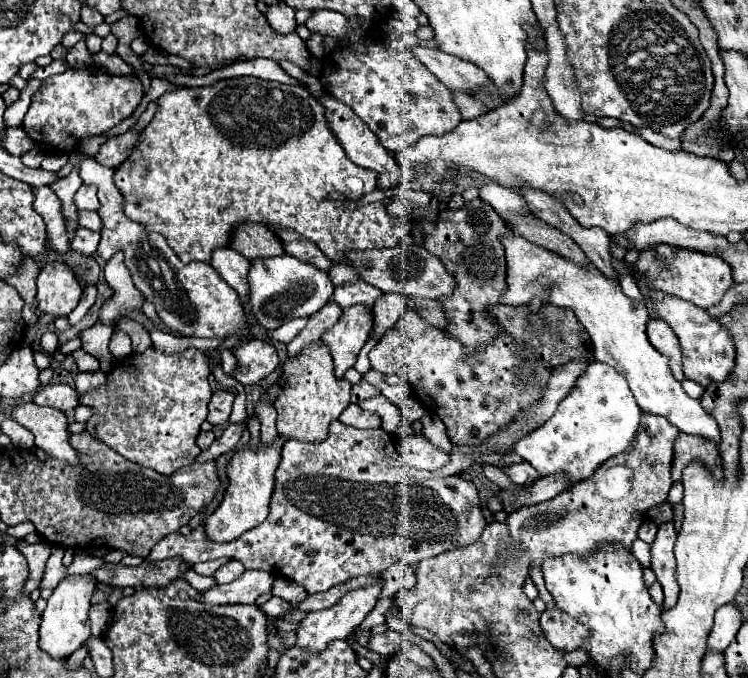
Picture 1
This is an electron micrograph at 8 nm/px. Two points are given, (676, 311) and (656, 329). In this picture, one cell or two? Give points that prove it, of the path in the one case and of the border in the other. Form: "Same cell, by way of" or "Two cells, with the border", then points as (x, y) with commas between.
Two cells, with the border (656, 318), (667, 322), (679, 339), (682, 350), (682, 369), (686, 379)

